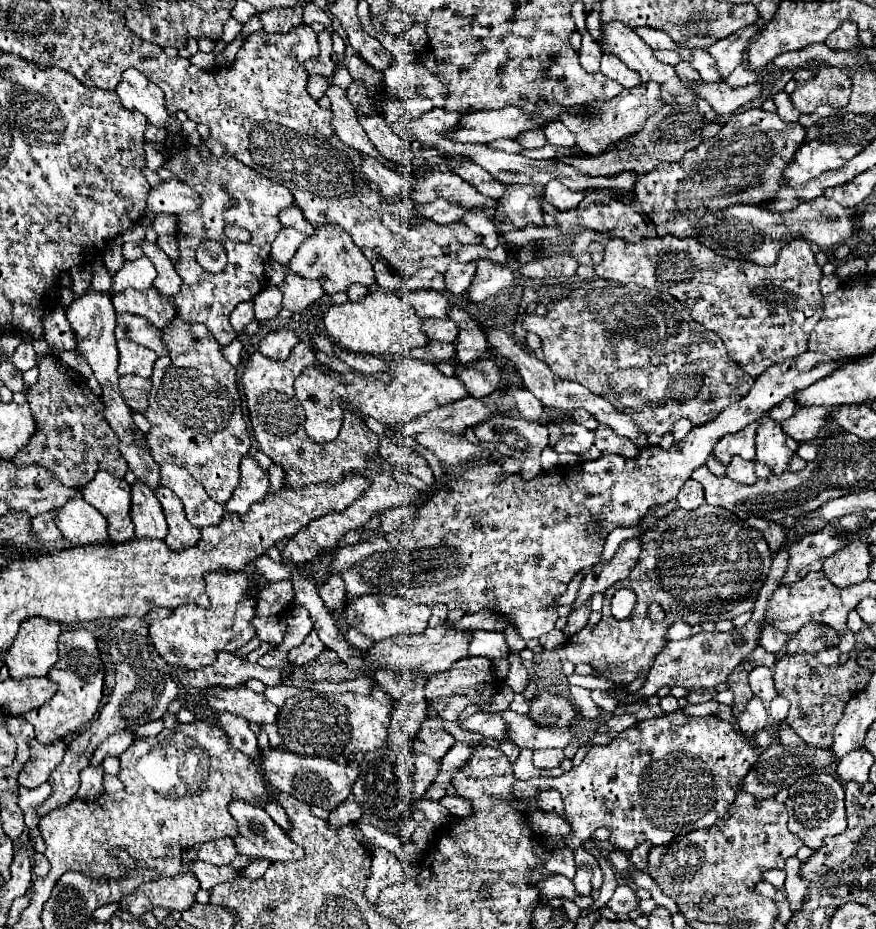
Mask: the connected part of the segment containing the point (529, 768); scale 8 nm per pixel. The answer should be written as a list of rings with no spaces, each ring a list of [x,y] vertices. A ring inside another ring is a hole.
[[[520,750],[520,756],[516,758],[516,762],[512,764],[512,770],[514,770],[514,776],[518,780],[530,780],[530,778],[538,778],[538,776],[560,776],[562,770],[560,768],[554,768],[554,770],[538,770],[532,766],[532,750]]]

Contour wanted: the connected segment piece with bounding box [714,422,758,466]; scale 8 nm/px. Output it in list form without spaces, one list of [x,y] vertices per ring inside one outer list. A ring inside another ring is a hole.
[[[754,422],[752,426],[746,426],[740,432],[734,434],[726,434],[718,440],[716,448],[714,448],[714,456],[726,466],[730,462],[732,456],[742,456],[746,460],[754,460],[754,436],[756,436],[756,428],[758,422]]]

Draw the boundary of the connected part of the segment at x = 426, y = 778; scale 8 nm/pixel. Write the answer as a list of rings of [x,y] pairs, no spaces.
[[[416,756],[416,772],[414,772],[414,798],[422,798],[426,790],[432,786],[438,776],[438,762],[428,756]]]

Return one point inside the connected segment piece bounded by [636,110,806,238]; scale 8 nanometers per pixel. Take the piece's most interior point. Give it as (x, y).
(743, 164)

